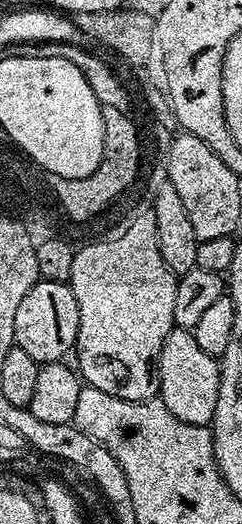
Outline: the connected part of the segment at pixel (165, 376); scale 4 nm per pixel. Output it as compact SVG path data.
M173 328L164 339L164 347L156 362L158 397L184 423L209 426L216 415L216 399L220 395L222 371L219 362L196 343L189 329Z

